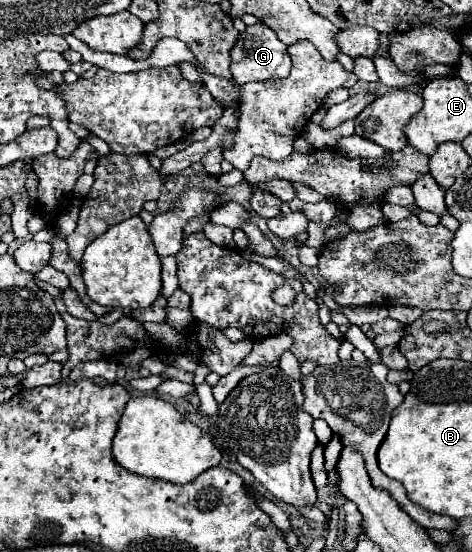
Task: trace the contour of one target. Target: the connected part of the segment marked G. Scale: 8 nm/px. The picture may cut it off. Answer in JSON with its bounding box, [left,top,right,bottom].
[230,21,292,85]

